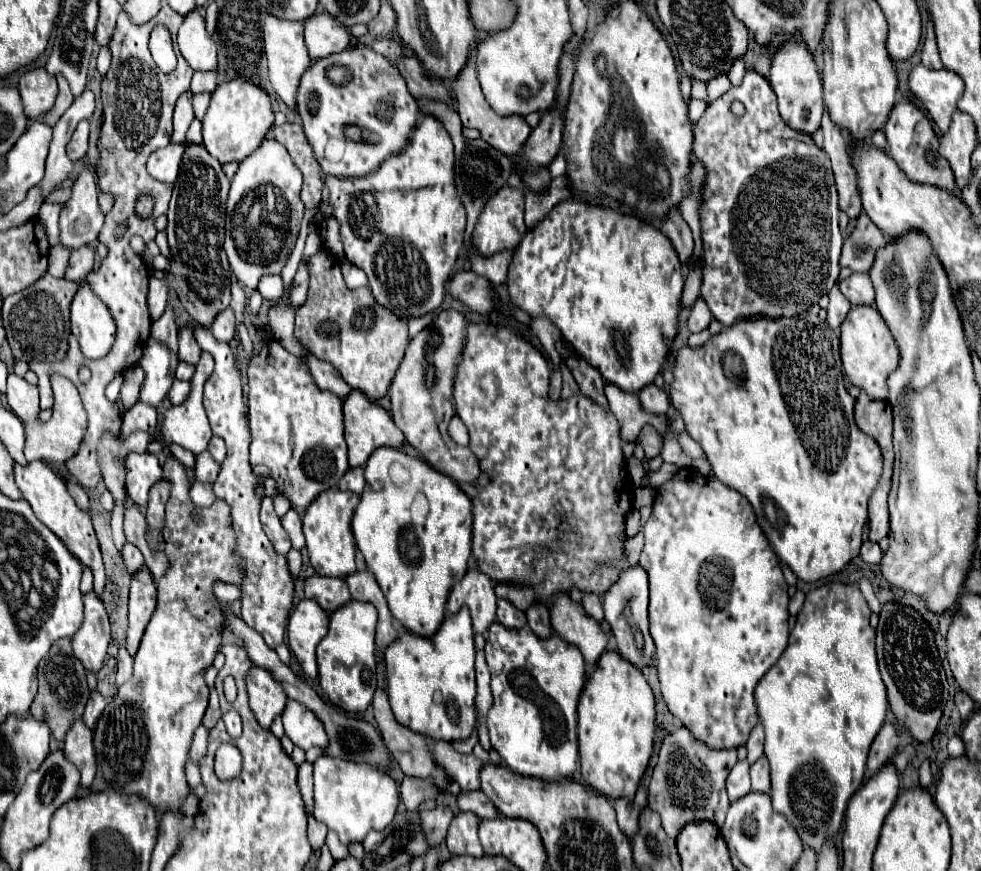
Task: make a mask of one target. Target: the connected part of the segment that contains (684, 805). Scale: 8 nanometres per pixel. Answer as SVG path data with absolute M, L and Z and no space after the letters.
M678 727L664 737L660 757L652 771L648 787L648 807L660 815L668 837L674 839L682 827L692 821L712 821L722 827L730 807L724 781L734 765L736 749L714 751L708 745L696 741L696 737L690 735L686 727Z

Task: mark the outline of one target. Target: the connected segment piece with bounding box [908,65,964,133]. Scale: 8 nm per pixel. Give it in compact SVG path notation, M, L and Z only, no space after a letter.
M918 65L910 71L910 91L922 101L940 131L948 131L952 115L958 111L958 101L964 91L964 81L960 75L948 69L926 69Z

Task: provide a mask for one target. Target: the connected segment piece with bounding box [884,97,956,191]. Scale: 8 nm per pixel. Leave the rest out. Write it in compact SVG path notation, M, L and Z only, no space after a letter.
M908 97L900 99L894 105L894 109L890 111L890 117L886 121L884 133L888 139L888 151L890 151L892 159L898 163L898 167L906 173L906 177L910 181L924 183L924 185L936 185L936 187L948 189L948 191L956 191L956 183L954 183L954 175L950 171L950 165L938 153L938 135L934 133L932 121Z

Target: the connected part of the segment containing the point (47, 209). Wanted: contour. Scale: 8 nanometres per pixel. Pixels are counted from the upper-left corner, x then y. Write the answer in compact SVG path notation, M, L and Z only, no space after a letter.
M44 203L40 213L38 213L40 219L46 223L44 227L46 227L46 233L48 233L50 247L56 243L58 233L60 233L60 229L58 229L58 213L60 213L60 209L62 209L60 203Z

